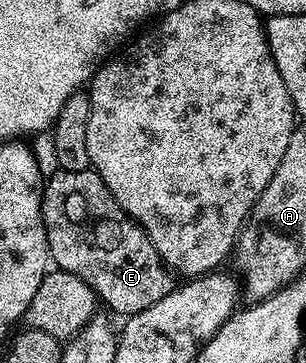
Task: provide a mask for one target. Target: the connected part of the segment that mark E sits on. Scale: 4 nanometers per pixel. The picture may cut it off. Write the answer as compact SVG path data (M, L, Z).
M90 168L79 172L59 170L49 177L42 189L42 221L51 261L61 271L76 274L76 278L82 279L103 305L106 303L112 311L119 312L119 317L135 316L140 310L148 310L152 302L160 302L160 298L170 292L170 269L163 264L146 231L119 206L116 198L112 198L98 172Z

